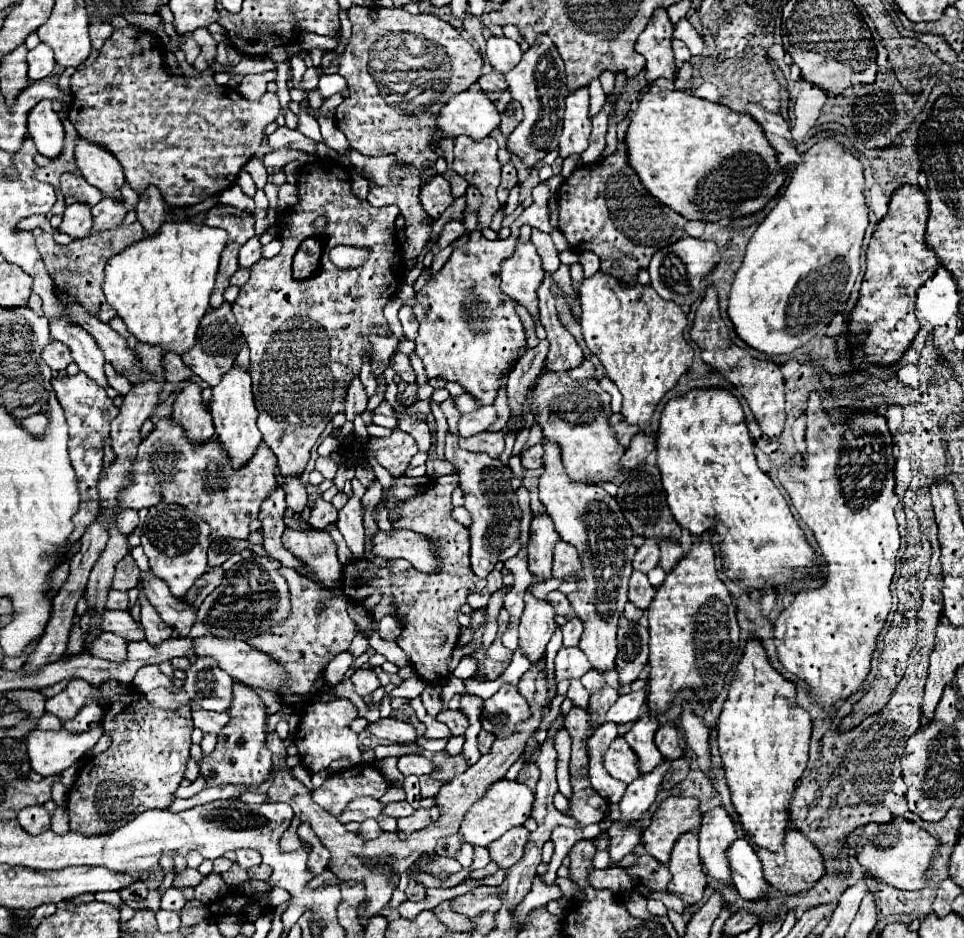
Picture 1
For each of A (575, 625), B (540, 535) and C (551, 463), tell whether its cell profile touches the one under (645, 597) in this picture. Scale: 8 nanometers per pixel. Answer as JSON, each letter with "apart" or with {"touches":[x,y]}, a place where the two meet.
{"A":"apart","B":"apart","C":{"touches":[627,585]}}

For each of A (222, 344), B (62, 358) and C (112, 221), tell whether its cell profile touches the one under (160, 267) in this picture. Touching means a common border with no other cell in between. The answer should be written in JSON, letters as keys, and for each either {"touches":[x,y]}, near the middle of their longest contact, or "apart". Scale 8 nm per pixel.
{"A":{"touches":[196,332]},"B":"apart","C":"apart"}

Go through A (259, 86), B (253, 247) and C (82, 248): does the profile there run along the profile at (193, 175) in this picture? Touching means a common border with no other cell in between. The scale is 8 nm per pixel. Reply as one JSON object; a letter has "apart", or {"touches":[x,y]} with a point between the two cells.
{"A":{"touches":[248,99]},"B":"apart","C":"apart"}

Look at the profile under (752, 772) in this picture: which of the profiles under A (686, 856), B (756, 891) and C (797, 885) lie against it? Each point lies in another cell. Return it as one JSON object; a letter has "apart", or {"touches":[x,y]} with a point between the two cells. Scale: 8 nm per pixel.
{"A":"apart","B":{"touches":[747,841]},"C":{"touches":[773,852]}}

